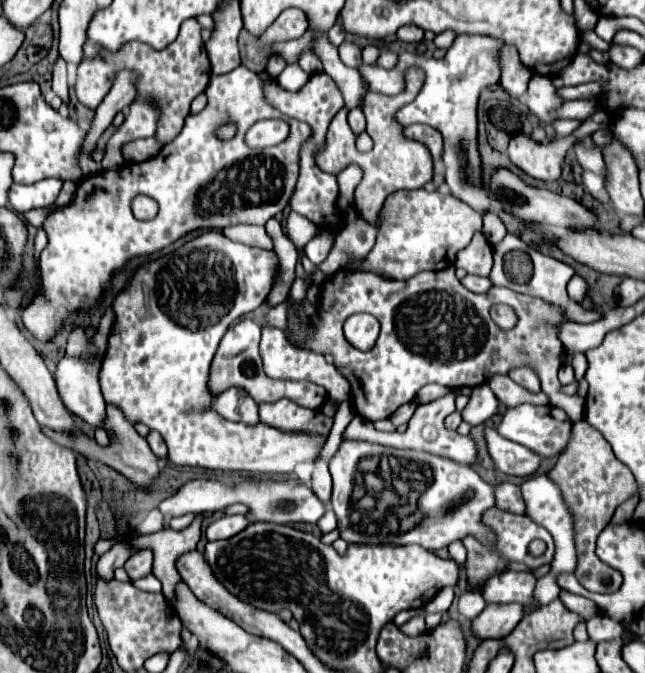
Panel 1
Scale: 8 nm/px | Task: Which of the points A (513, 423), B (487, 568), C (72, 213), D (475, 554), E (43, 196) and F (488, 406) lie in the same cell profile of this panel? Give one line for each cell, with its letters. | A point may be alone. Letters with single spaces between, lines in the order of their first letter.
A
B D
C
E
F

